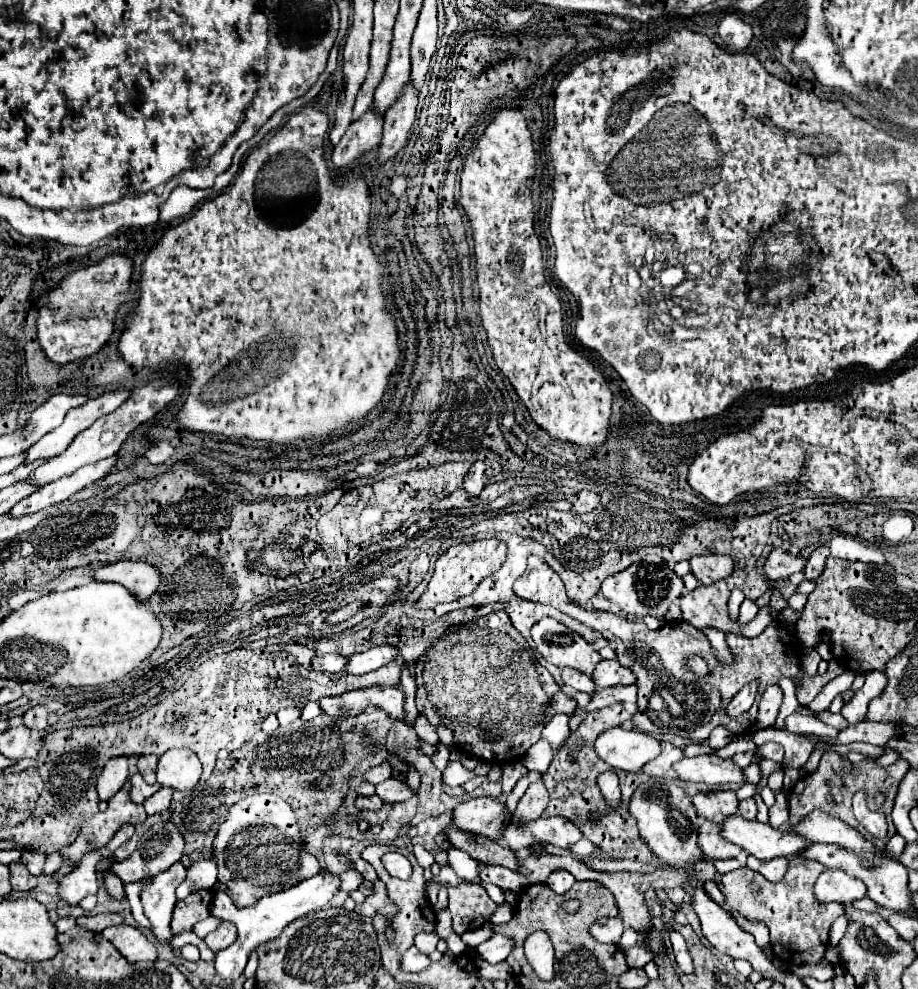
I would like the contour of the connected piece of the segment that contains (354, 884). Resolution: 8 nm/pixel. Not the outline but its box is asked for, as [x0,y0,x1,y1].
[339,869,364,892]

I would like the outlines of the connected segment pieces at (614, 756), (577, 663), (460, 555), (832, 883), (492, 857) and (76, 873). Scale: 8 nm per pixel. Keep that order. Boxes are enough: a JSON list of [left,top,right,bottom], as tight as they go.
[[595,727,661,771],[531,617,599,675],[419,539,507,609],[815,869,867,903],[447,825,519,871],[59,851,101,905]]

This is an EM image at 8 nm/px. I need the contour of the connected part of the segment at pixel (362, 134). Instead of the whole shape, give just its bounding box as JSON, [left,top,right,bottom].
[333,105,383,167]

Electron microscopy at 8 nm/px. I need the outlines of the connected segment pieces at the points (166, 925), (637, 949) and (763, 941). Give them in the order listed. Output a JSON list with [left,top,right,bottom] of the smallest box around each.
[[141,863,187,945],[625,937,653,967],[729,909,769,949]]

